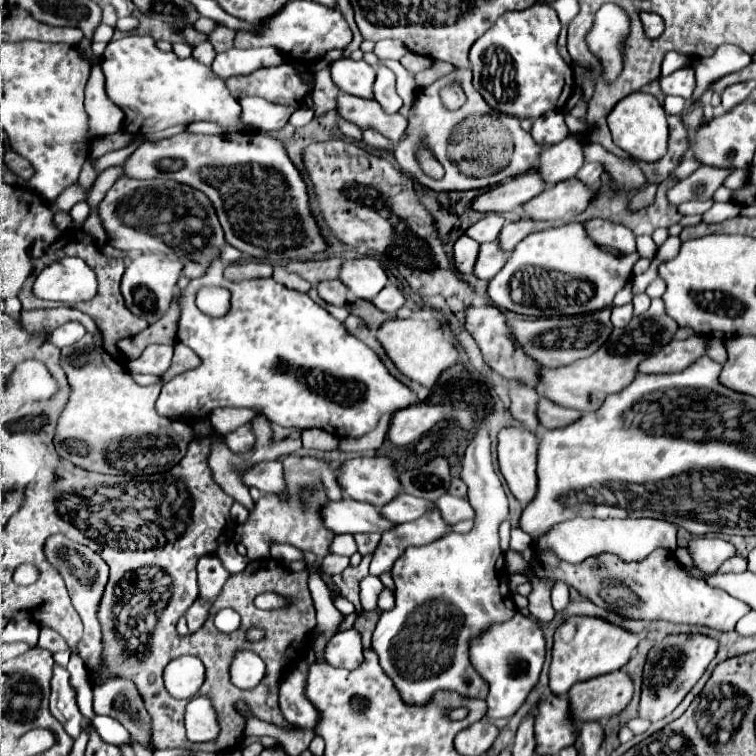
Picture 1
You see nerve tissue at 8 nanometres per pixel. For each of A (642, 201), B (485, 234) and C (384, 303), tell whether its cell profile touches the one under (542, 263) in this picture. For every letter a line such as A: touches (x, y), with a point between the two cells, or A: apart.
A: apart
B: apart
C: apart

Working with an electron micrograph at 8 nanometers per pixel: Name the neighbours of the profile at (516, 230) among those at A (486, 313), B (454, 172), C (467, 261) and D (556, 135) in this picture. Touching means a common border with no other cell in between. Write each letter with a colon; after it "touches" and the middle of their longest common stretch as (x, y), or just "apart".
A: apart
B: apart
C: apart
D: apart

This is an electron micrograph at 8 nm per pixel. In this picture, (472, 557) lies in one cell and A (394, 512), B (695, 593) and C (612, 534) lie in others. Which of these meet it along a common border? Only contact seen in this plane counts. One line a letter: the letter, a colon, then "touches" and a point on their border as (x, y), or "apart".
A: apart
B: touches (505, 563)
C: apart

